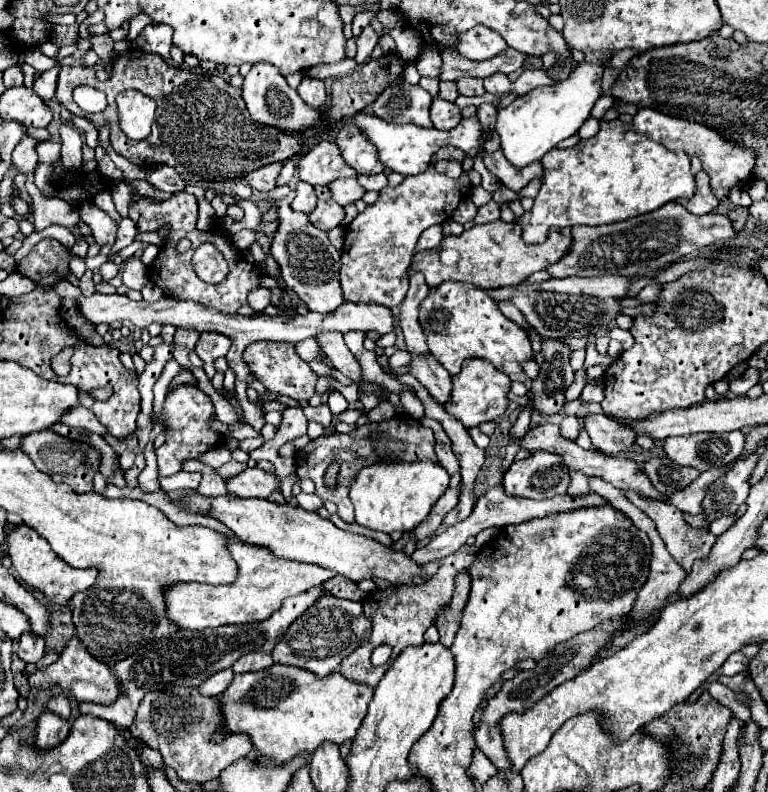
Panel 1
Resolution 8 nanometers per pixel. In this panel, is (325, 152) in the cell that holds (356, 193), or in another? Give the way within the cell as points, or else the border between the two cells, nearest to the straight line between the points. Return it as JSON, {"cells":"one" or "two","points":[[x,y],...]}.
{"cells":"two","points":[[328,186],[329,184],[332,184],[332,181],[337,181],[341,178],[357,178]]}

